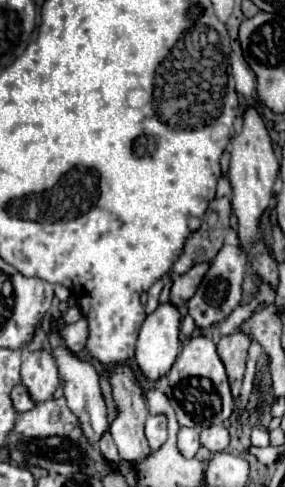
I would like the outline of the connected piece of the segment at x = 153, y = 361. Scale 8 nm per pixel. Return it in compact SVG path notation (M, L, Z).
M168 302L144 320L136 344L136 362L148 380L156 380L172 368L180 352L178 328L180 312Z

